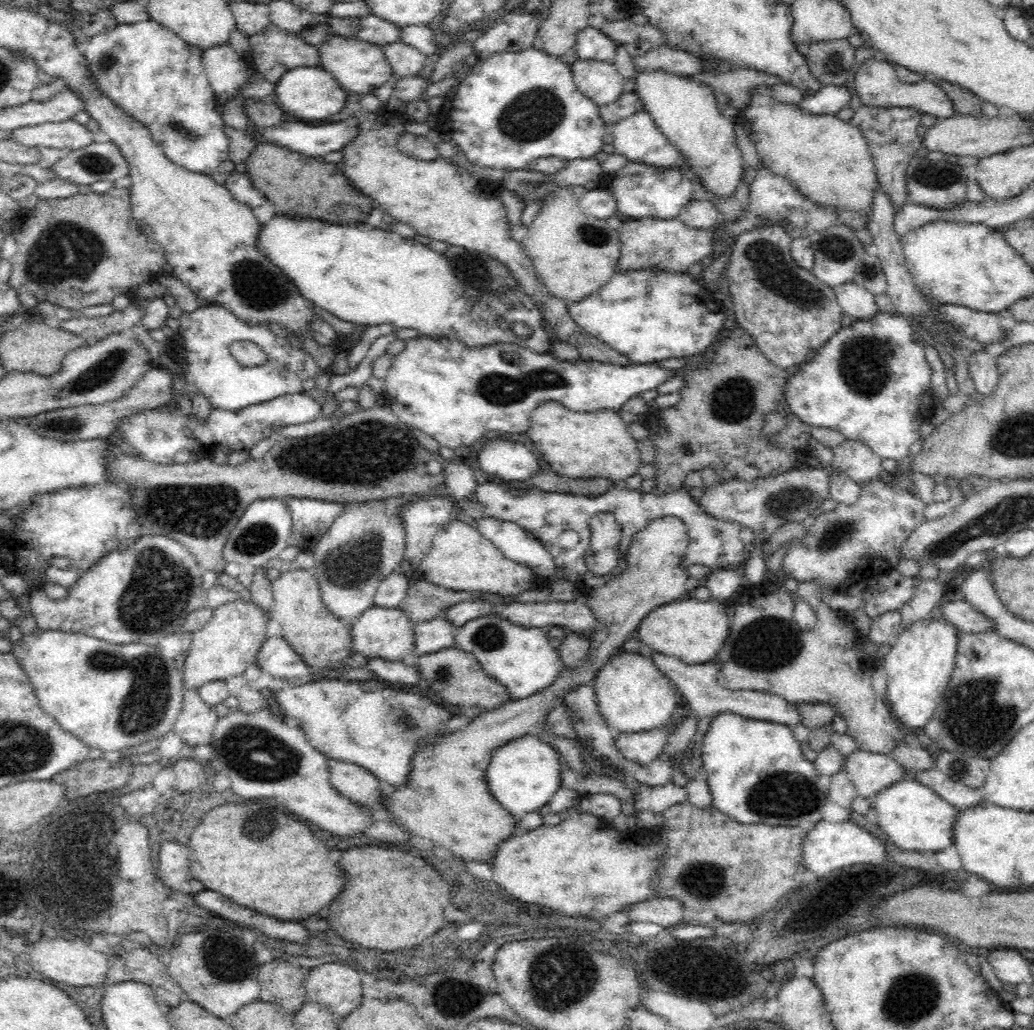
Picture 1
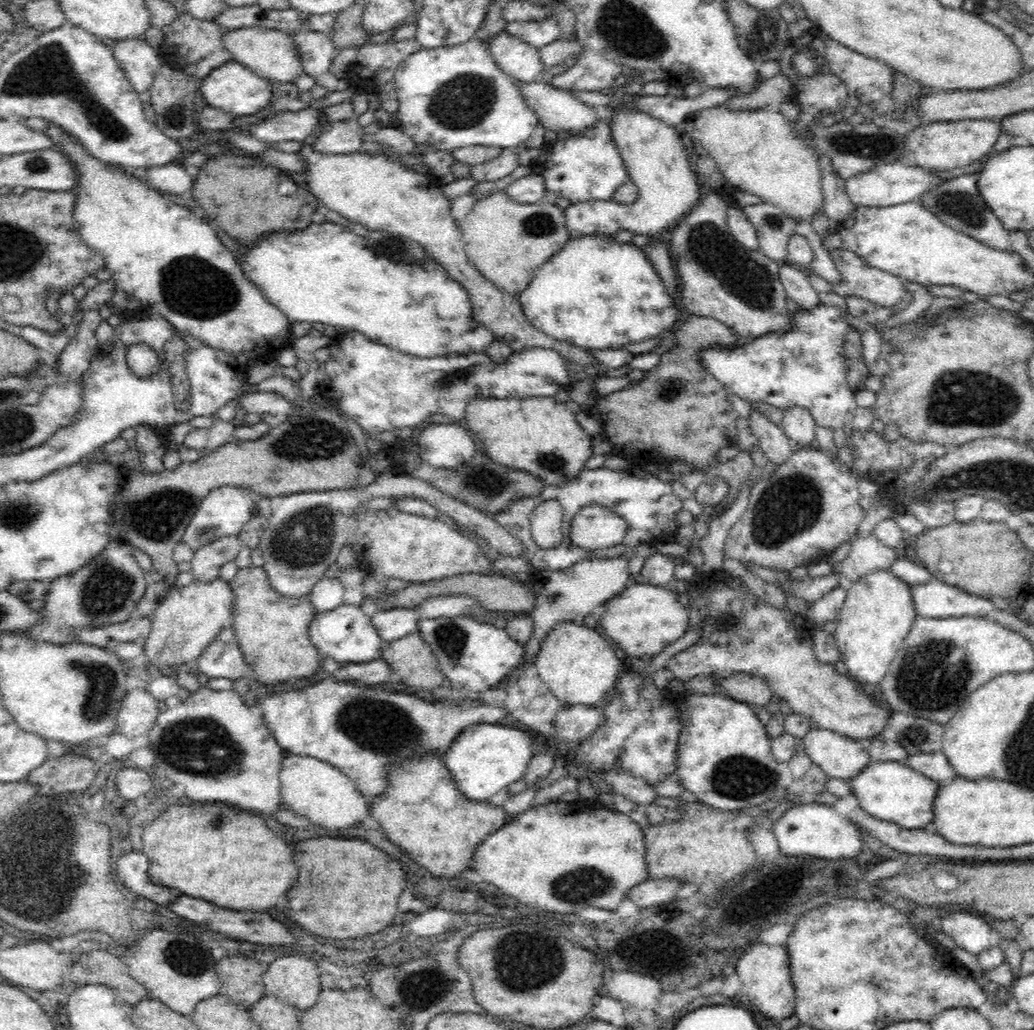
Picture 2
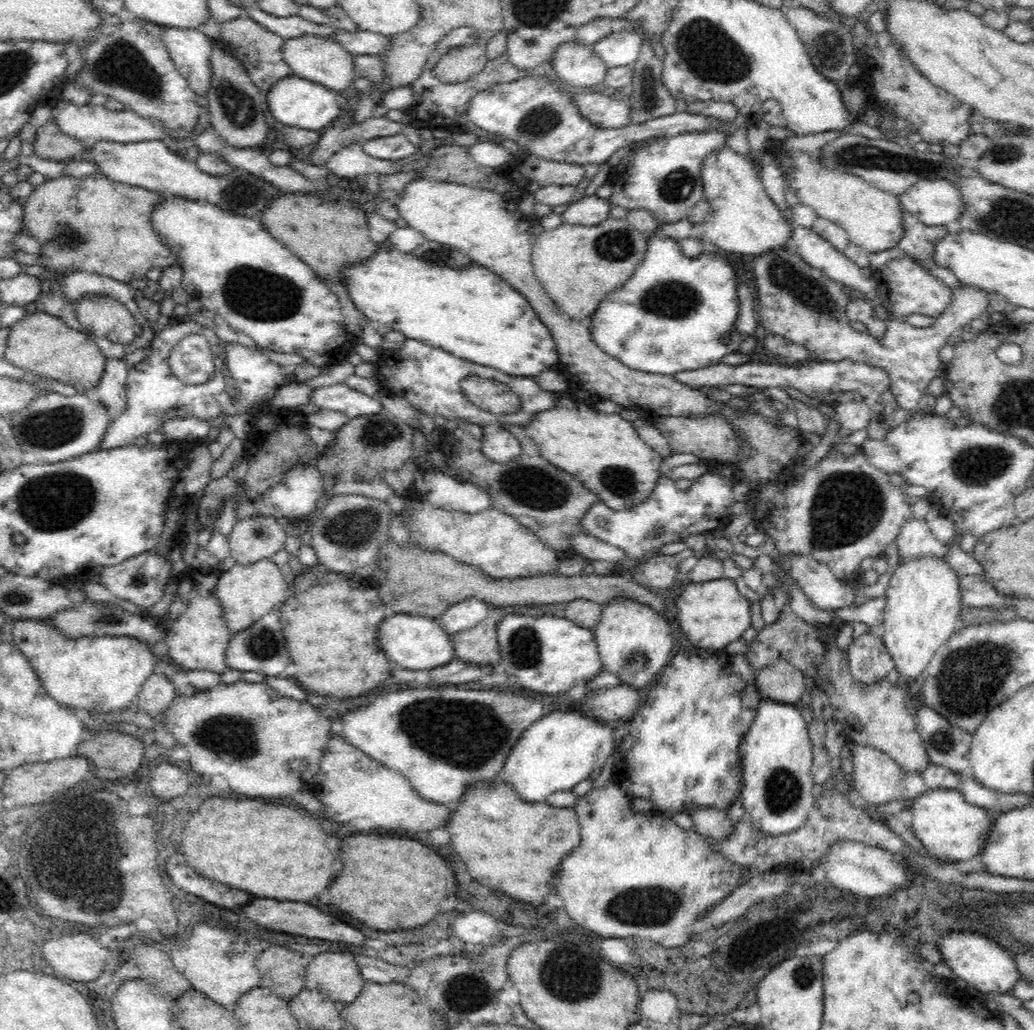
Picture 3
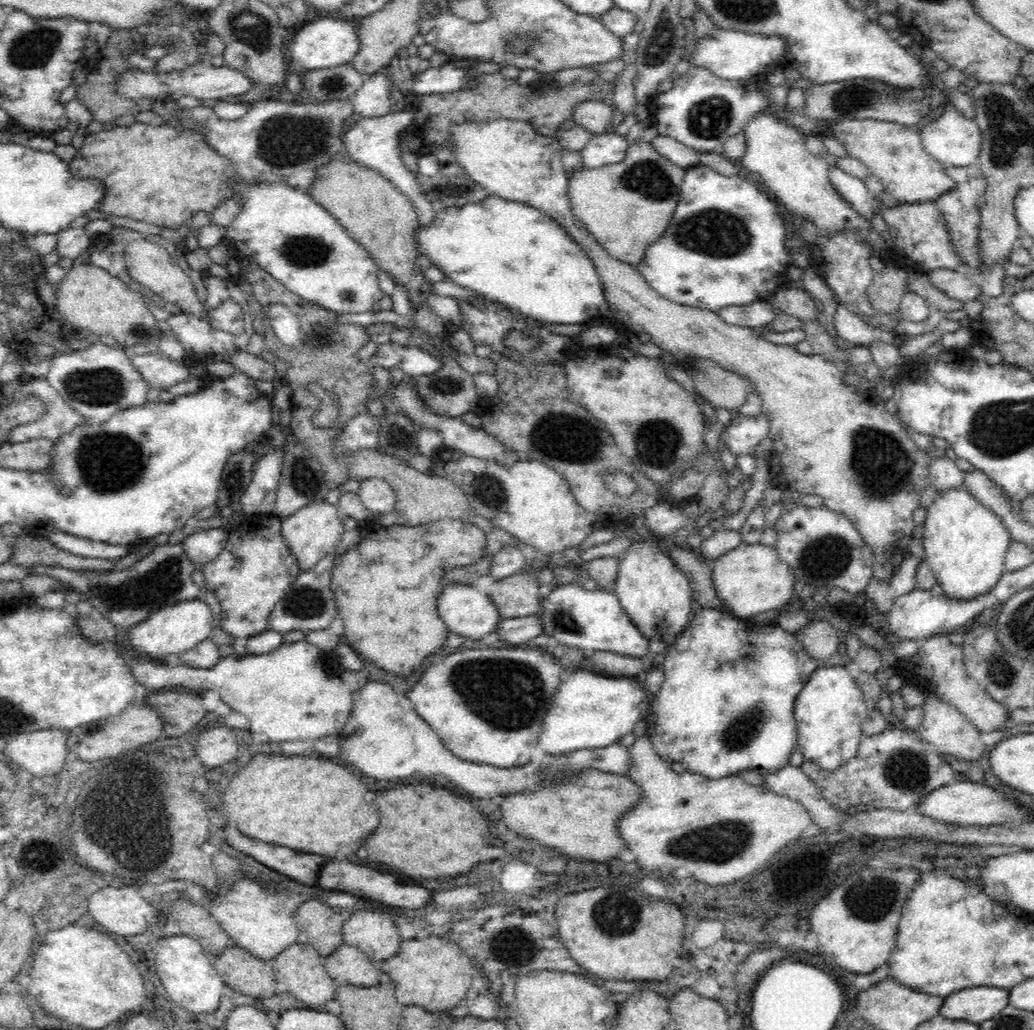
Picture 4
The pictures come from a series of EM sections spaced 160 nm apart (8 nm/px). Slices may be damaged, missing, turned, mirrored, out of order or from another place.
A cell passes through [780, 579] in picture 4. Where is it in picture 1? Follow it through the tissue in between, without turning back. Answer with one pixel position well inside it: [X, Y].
[693, 630]

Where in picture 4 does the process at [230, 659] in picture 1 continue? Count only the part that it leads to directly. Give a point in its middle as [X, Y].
[312, 533]

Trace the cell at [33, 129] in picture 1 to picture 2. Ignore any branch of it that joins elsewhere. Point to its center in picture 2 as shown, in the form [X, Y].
[6, 138]

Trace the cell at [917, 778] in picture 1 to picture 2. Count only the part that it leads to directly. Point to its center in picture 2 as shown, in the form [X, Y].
[934, 766]

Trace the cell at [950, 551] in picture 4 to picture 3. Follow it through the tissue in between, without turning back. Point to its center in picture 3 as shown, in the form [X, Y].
[921, 607]

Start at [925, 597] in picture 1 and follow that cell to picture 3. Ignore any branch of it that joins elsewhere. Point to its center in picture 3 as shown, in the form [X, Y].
[914, 541]

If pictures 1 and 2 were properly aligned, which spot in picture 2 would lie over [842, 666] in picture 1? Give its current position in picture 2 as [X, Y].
[793, 645]

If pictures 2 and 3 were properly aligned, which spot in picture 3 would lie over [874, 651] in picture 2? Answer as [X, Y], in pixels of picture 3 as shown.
[912, 661]

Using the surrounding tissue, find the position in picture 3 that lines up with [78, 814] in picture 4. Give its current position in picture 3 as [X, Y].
[30, 851]

